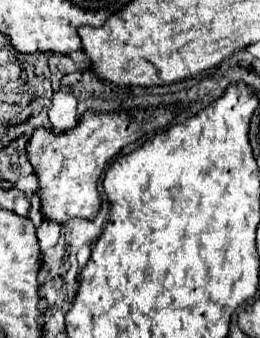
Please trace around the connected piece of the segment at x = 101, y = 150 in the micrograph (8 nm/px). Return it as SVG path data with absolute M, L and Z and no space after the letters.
M160 109L146 113L108 113L96 115L86 111L80 123L70 133L52 133L48 129L36 129L26 145L28 159L38 177L36 195L40 197L40 215L44 221L56 221L64 225L70 219L94 219L100 209L100 197L96 183L108 165L108 161L128 143L134 143L146 133L146 127L166 125L174 117L176 109Z

